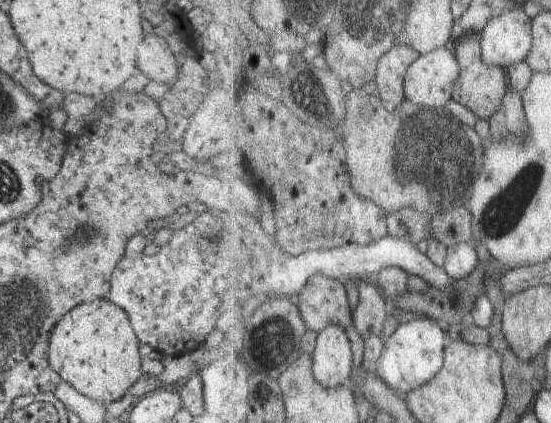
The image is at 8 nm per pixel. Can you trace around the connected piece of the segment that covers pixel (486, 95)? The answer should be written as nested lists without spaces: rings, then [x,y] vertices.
[[[458,37],[454,47],[463,67],[454,99],[471,108],[479,114],[481,119],[491,121],[505,104],[505,98],[508,97],[509,90],[512,88],[509,69],[502,65],[485,62],[482,40],[477,40],[475,37],[469,39]]]

